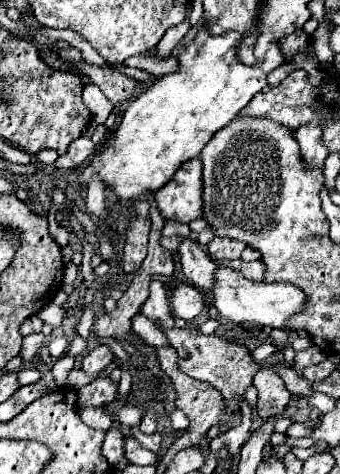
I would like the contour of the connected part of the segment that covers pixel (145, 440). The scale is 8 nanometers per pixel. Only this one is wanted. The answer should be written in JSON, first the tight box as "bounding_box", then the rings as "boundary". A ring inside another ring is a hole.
{"bounding_box":[123,427,163,455],"boundary":[[[135,427],[135,429],[125,429],[123,431],[125,435],[133,435],[145,449],[149,449],[149,451],[153,451],[153,453],[157,453],[157,455],[161,455],[161,449],[163,449],[163,445],[161,445],[161,435],[159,433],[153,433],[153,435],[145,435],[145,433],[141,433],[139,431],[139,427]]]}

